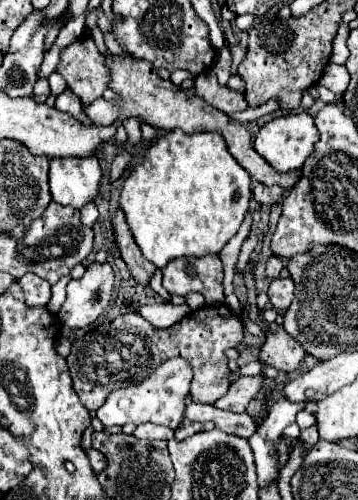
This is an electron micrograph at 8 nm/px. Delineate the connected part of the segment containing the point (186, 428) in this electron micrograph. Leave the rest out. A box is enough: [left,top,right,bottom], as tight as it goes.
[174,418,215,441]

